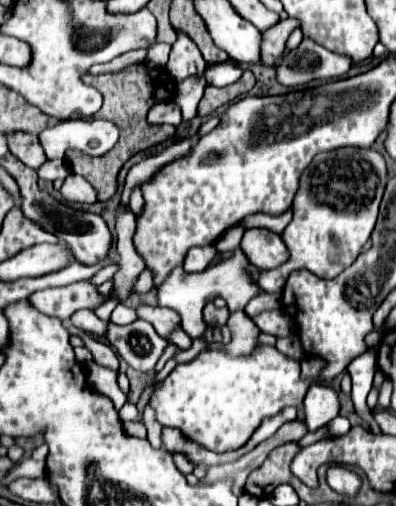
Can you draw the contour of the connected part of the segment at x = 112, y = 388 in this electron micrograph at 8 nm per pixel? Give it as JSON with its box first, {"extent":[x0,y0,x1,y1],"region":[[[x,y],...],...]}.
{"extent":[86,362,126,410],"region":[[[96,362],[88,364],[88,370],[86,370],[86,380],[90,384],[92,390],[108,396],[112,402],[114,402],[114,408],[120,410],[124,404],[126,404],[126,394],[118,388],[118,382],[116,382],[116,374],[114,370],[110,368],[104,368]]]}

